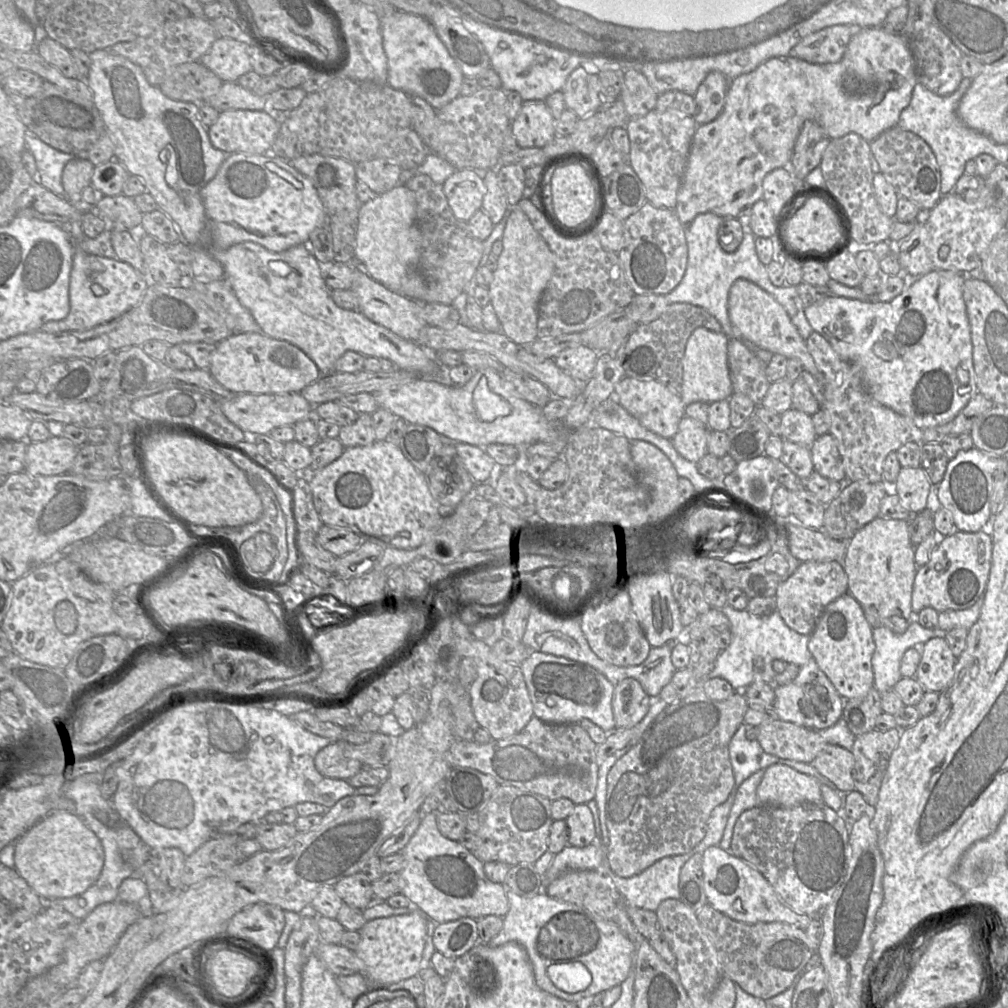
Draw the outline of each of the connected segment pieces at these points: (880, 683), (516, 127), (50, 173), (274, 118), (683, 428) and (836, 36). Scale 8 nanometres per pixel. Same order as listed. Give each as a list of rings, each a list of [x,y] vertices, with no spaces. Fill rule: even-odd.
[[[912,621],[902,634],[894,633],[887,627],[872,629],[875,651],[872,656],[874,686],[878,692],[893,690],[902,678],[900,673],[901,659],[909,648],[921,647],[929,639],[940,635],[939,630],[931,630]]]
[[[523,101],[511,129],[520,148],[542,149],[556,136],[555,121],[544,101]]]
[[[28,132],[25,135],[25,144],[36,161],[37,177],[33,177],[34,181],[37,180],[54,194],[65,197],[62,173],[65,165],[78,156],[59,151]]]
[[[226,110],[221,112],[216,122],[207,128],[208,135],[212,145],[226,155],[270,153],[280,130],[281,116],[287,113],[272,112],[271,110]]]
[[[687,417],[680,420],[678,431],[671,438],[676,451],[686,460],[697,463],[708,453],[707,441],[710,429],[706,424]]]
[[[834,25],[824,28],[800,41],[789,55],[814,64],[839,62],[857,28],[861,27]]]

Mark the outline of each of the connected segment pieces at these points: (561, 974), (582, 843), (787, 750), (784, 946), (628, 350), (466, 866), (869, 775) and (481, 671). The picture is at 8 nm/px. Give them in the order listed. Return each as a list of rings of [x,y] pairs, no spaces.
[[[556,963],[549,967],[548,976],[554,985],[566,992],[577,993],[591,983],[591,975],[581,963]]]
[[[586,804],[575,805],[572,813],[565,821],[568,845],[583,848],[595,840],[593,815]]]
[[[780,719],[757,727],[757,741],[764,752],[783,759],[810,764],[828,744],[817,731]]]
[[[708,903],[696,912],[696,916],[717,951],[724,975],[746,993],[763,1000],[785,991],[815,953],[810,948],[805,930],[787,923],[738,922],[715,910]]]
[[[672,303],[656,320],[638,325],[627,337],[623,351],[625,376],[638,380],[654,380],[680,396],[683,382],[683,357],[686,343],[692,332],[704,327],[722,332],[718,320],[706,309],[690,303]]]
[[[432,812],[425,815],[408,844],[397,852],[402,853],[404,857],[404,867],[400,872],[403,879],[400,894],[406,896],[413,906],[420,909],[428,919],[432,919],[435,923],[445,923],[462,917],[470,917],[475,920],[487,915],[504,917],[509,910],[504,885],[490,881],[484,873],[482,861],[458,841],[452,841],[440,833],[436,814],[437,812]]]
[[[900,728],[888,731],[872,730],[868,733],[855,736],[851,752],[854,756],[853,781],[854,790],[858,791],[868,805],[875,808],[878,801],[879,790],[885,775],[892,752],[900,739]]]
[[[454,635],[454,642],[460,656],[472,658],[477,667],[477,678],[469,686],[468,693],[471,698],[473,714],[479,726],[486,729],[494,740],[508,739],[519,733],[534,715],[533,705],[520,665],[499,659],[492,651],[490,641],[465,639]]]

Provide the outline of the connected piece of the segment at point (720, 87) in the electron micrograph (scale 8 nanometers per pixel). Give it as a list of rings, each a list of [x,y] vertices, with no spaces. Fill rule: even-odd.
[[[710,72],[694,95],[696,110],[693,115],[698,125],[707,124],[721,113],[730,81],[720,72]]]

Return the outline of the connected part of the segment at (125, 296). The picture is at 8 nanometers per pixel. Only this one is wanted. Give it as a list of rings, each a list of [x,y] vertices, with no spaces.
[[[75,245],[69,283],[69,314],[62,320],[43,324],[41,331],[58,333],[85,331],[110,322],[135,307],[142,299],[150,280],[136,269],[118,259],[88,254]]]

